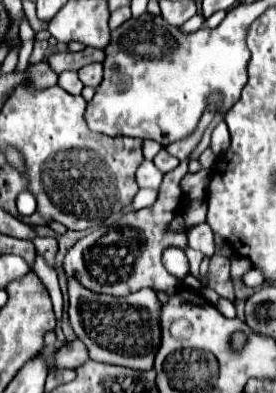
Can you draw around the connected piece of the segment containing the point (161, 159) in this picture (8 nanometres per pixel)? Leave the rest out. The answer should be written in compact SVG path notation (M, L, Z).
M162 149L162 151L154 157L154 165L156 165L162 173L168 173L168 171L172 171L174 167L178 167L178 159L172 157L166 149Z

